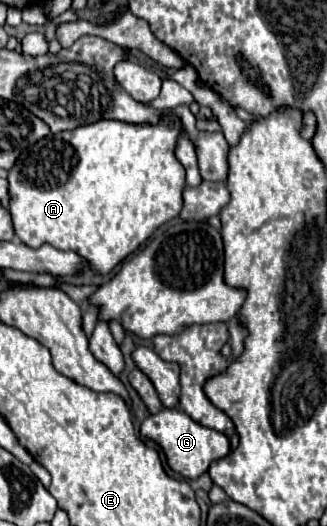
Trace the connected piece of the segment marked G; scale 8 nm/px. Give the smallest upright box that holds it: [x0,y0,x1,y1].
[140,408,230,480]

